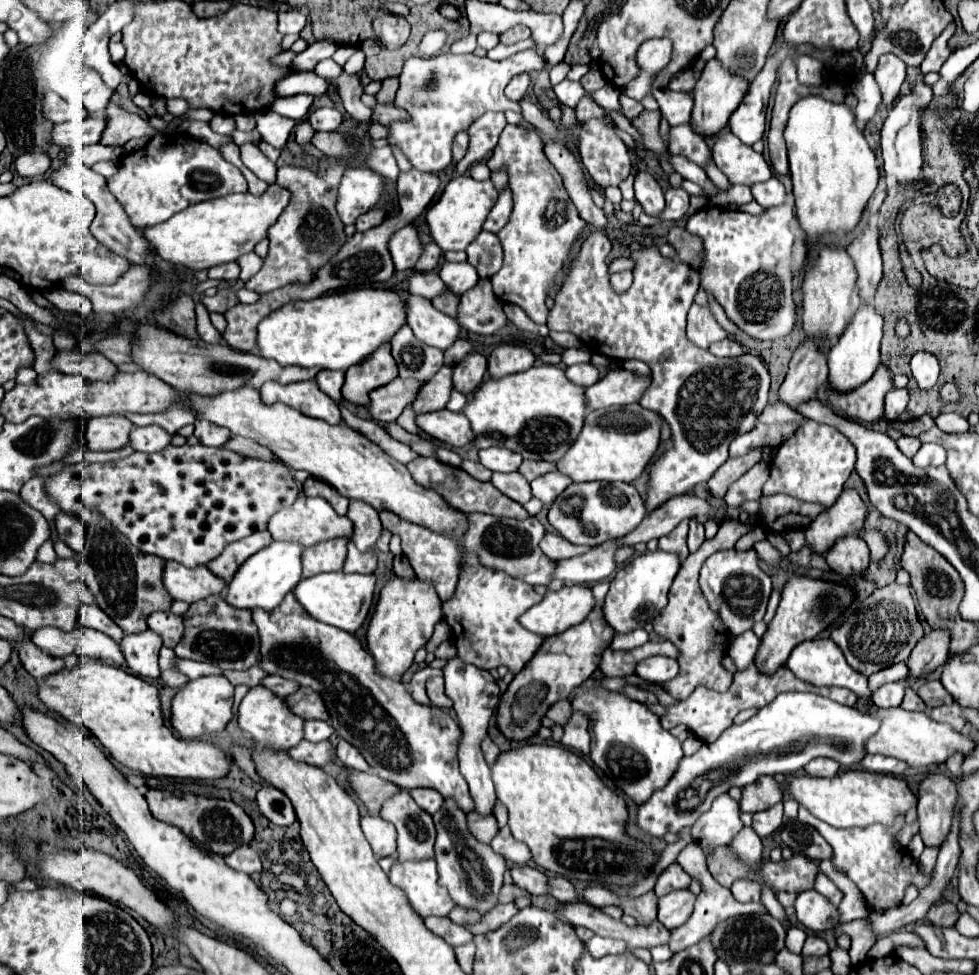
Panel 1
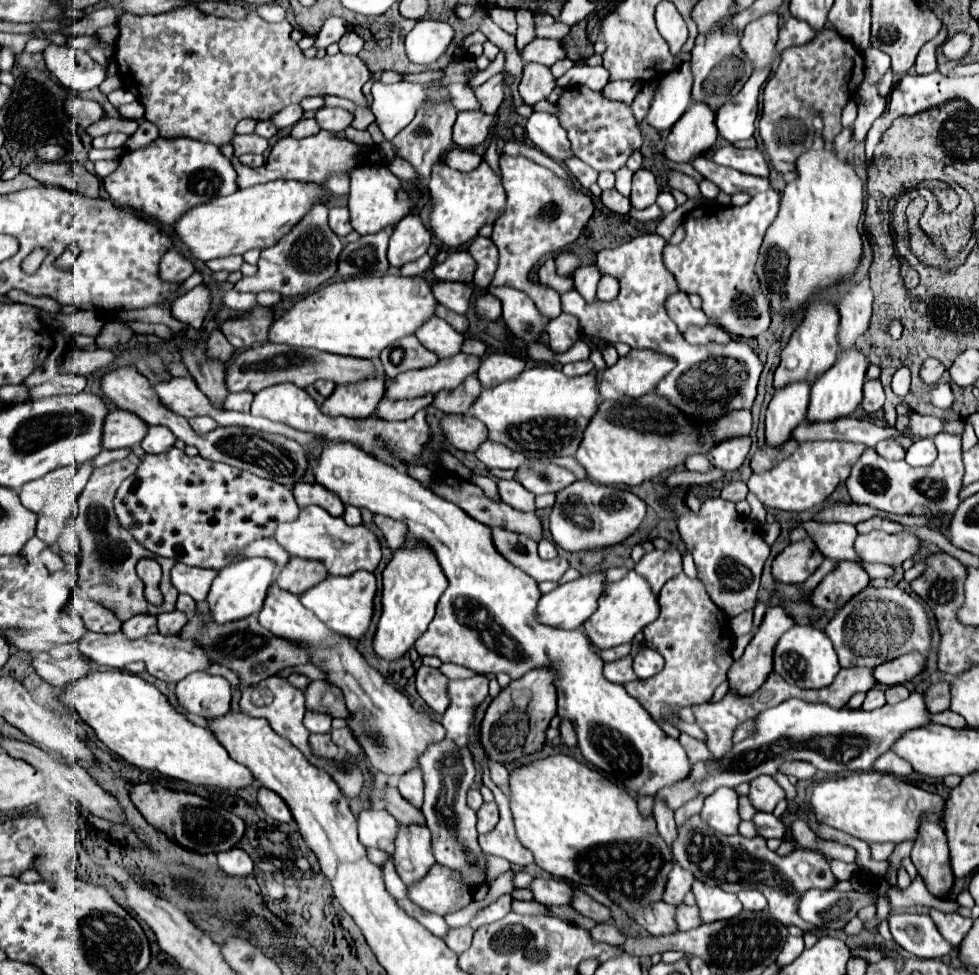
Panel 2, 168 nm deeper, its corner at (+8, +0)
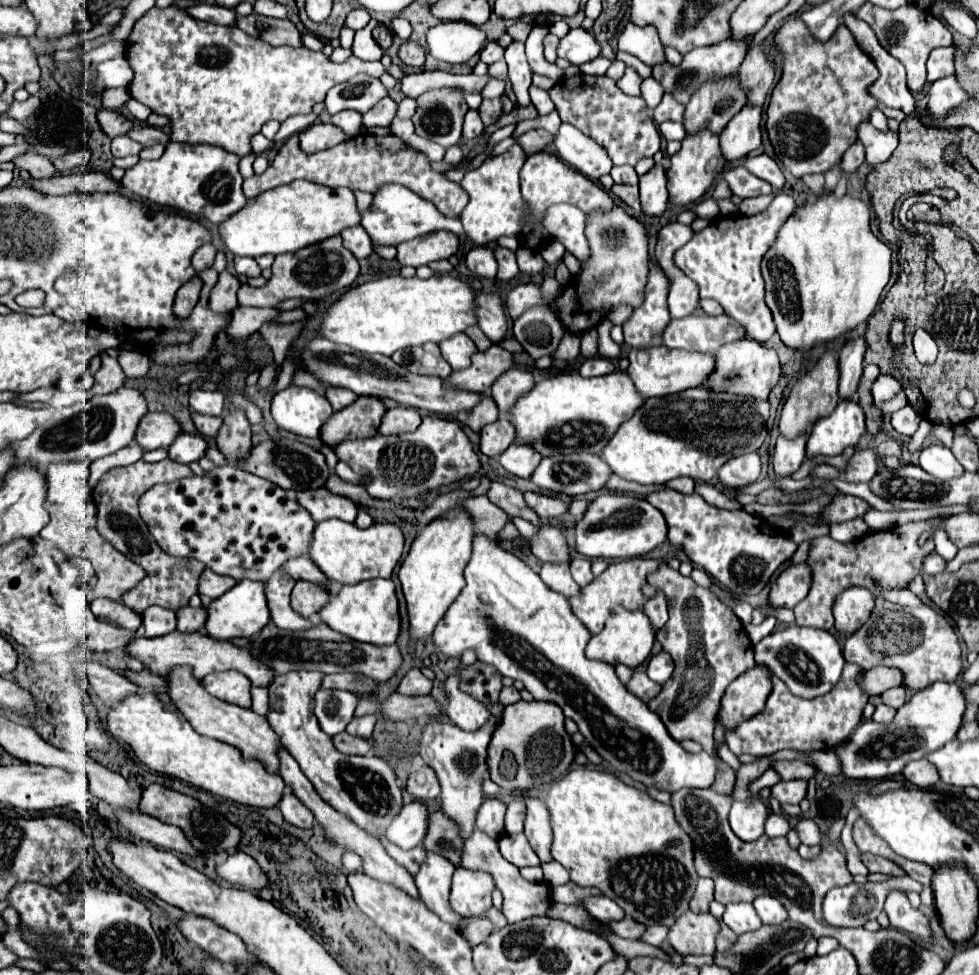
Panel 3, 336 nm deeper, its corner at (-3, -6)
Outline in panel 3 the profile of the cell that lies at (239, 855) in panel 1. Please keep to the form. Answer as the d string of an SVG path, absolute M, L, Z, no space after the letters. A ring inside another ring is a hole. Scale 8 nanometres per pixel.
M244 852L230 854L222 864L216 866L216 874L228 884L234 884L246 890L268 888L268 876L260 870L258 862Z

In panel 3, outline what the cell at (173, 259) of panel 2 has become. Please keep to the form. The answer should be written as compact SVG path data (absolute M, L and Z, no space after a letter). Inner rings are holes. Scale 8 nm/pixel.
M204 244L194 252L192 266L196 268L196 272L202 272L214 264L214 256L216 256L216 248L212 244Z

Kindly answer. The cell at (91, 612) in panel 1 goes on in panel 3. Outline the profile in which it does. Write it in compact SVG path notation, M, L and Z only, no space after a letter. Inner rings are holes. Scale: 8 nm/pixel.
M96 598L92 602L92 612L98 620L106 620L110 624L128 628L128 630L138 630L142 624L142 616L136 614L134 610L130 610L128 606L110 600L110 598Z

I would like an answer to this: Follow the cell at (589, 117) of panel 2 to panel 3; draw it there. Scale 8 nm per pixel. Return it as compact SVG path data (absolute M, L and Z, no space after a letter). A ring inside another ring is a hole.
M578 72L574 76L564 76L548 90L562 122L576 126L586 136L600 142L614 164L636 166L638 160L654 156L660 150L660 132L648 114L646 102L624 94L616 82L608 76L588 76Z

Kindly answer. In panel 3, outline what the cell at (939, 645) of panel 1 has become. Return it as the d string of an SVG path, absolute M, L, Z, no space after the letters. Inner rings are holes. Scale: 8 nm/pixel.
M876 666L870 670L862 670L858 678L858 686L868 694L868 696L880 696L884 690L892 686L900 686L902 682L902 672L892 670L888 666Z

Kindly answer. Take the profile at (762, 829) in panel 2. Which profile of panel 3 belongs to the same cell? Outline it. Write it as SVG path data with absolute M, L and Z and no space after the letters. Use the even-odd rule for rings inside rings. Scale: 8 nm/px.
M800 820L796 830L798 830L798 836L800 836L802 844L806 844L806 846L820 844L820 840L822 840L822 832L820 832L820 828L814 820Z

